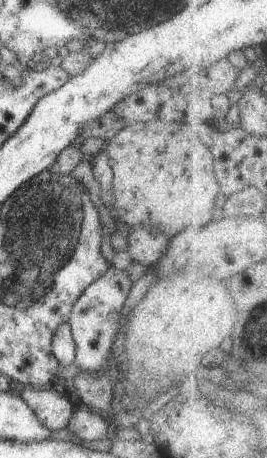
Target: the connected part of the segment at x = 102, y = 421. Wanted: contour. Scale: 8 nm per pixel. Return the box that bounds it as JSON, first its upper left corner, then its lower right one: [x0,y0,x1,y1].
[65,409,110,441]

